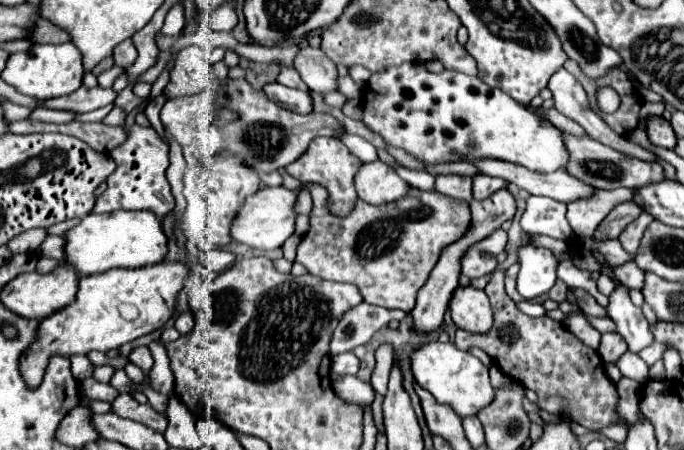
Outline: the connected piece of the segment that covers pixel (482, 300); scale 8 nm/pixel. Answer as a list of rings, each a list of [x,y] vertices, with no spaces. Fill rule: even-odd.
[[[457,287],[449,301],[451,319],[459,329],[485,333],[493,325],[493,311],[483,289]]]

